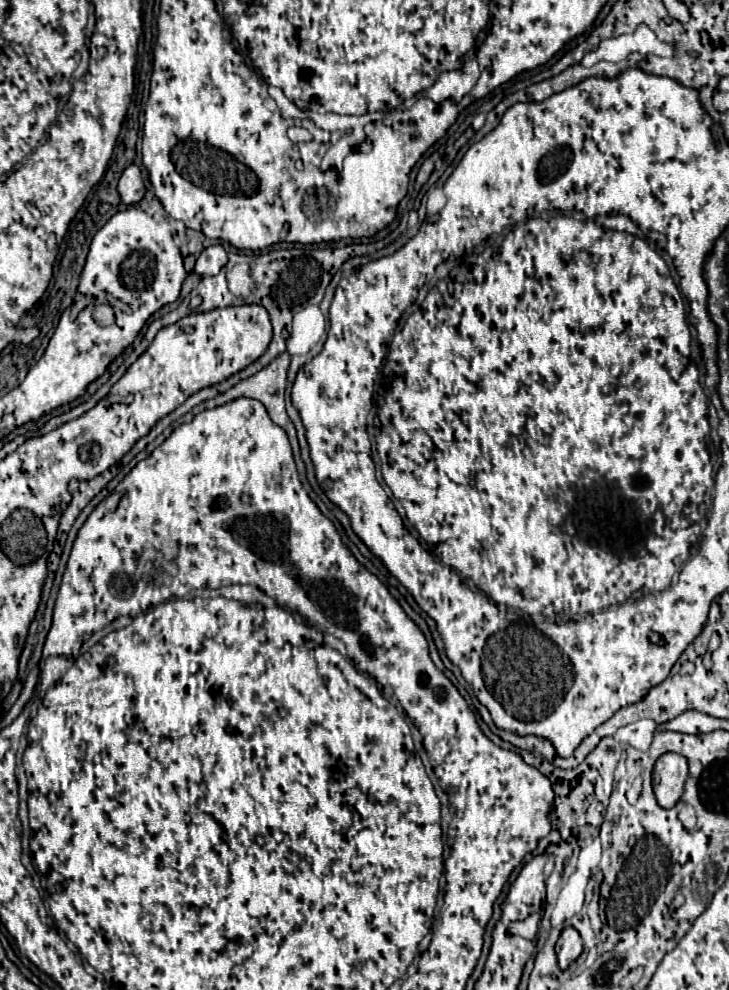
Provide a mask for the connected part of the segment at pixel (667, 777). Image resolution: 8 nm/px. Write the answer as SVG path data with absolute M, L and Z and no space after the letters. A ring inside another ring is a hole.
M663 754L653 768L655 776L655 796L659 806L673 808L683 794L683 784L687 778L687 760L681 754Z

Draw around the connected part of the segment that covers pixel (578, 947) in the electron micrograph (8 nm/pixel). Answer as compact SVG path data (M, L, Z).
M565 928L557 940L557 946L555 946L555 952L557 953L557 962L559 962L559 968L565 970L569 968L583 952L583 940L579 936L579 932L575 928Z

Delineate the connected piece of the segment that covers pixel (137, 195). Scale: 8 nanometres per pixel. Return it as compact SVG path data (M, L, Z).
M131 164L125 168L125 172L121 174L121 180L119 180L119 196L125 204L137 204L143 194L145 194L145 186L143 186L143 178L141 178L141 170Z

